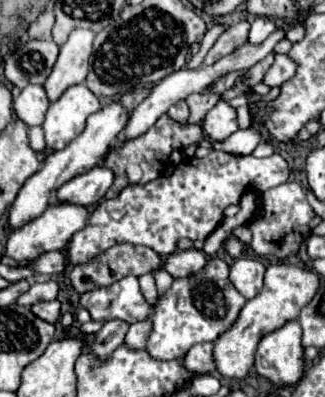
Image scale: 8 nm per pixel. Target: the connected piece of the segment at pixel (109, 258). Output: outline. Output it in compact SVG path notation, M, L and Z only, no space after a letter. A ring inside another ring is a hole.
M119 244L119 246L113 246L109 250L105 250L103 254L99 254L93 262L89 264L79 264L71 270L69 278L71 278L71 284L73 288L83 294L83 292L89 292L89 290L97 290L97 288L109 288L111 284L115 284L117 280L125 278L125 276L143 276L143 274L151 274L155 270L159 270L163 266L163 260L157 252L153 252L151 248L145 248L145 246L133 246L133 244Z

